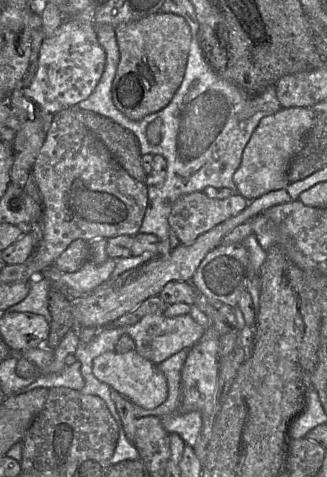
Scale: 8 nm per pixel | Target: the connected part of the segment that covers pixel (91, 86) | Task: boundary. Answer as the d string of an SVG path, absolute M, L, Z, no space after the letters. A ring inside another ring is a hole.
M66 19L49 38L45 38L39 53L37 72L31 82L30 97L41 110L52 115L73 108L87 99L97 86L105 67L105 51L98 42L95 23Z

